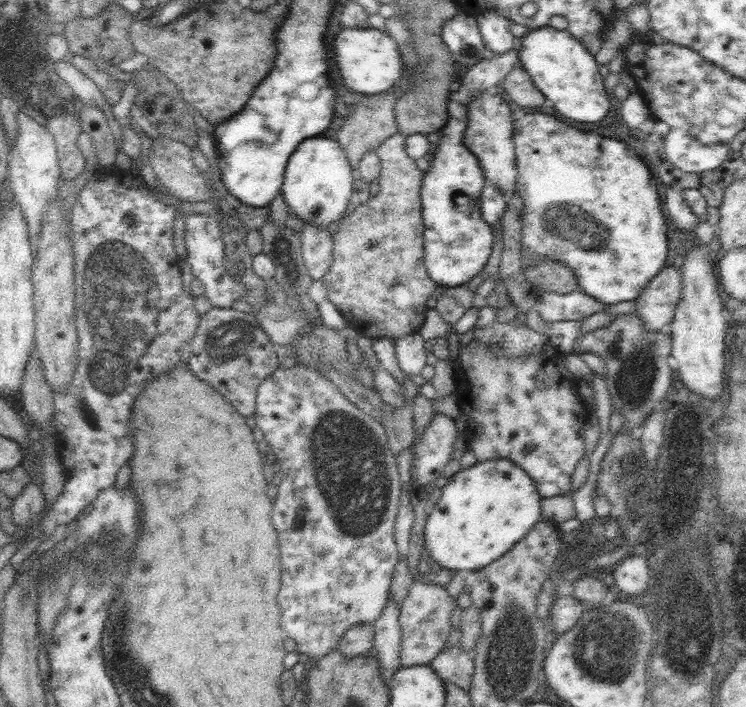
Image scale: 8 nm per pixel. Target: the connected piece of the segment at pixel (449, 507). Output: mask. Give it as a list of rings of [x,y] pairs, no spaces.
[[[509,457],[476,462],[466,469],[459,469],[447,479],[439,499],[427,517],[424,546],[427,553],[442,567],[460,572],[477,570],[498,560],[508,552],[541,517],[539,490],[525,470],[513,464]]]

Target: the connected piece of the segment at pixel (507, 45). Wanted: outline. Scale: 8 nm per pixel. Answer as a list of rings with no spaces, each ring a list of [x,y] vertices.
[[[482,9],[476,20],[485,46],[494,54],[506,54],[517,45],[517,39],[510,33],[510,25],[514,22],[497,9]]]

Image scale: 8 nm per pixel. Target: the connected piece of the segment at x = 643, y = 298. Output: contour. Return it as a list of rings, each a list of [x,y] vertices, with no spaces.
[[[664,267],[635,298],[637,309],[634,313],[641,318],[647,331],[668,329],[681,299],[681,284],[680,269]]]

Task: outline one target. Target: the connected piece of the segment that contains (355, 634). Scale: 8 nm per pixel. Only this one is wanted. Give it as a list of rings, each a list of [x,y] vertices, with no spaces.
[[[373,623],[352,625],[345,630],[336,650],[344,657],[356,657],[367,654],[374,647]]]

